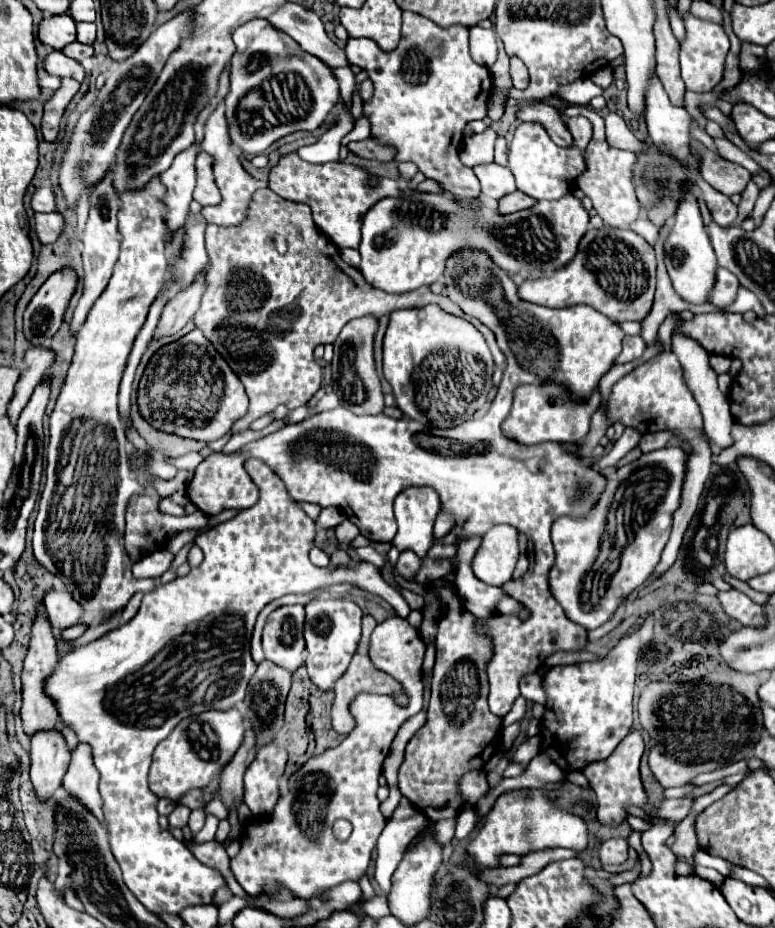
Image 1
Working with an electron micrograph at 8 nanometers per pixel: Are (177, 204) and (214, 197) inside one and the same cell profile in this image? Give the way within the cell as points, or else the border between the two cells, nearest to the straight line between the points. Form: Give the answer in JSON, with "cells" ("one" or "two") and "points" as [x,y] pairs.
{"cells":"two","points":[[193,201],[193,192],[197,185],[196,159],[202,151]]}

